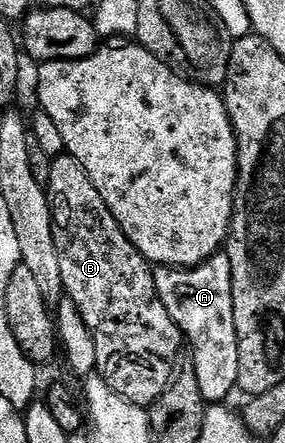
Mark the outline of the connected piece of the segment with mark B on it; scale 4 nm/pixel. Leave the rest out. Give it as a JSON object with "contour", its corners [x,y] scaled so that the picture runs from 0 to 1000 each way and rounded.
{"contour":[[[218,348],[179,361],[165,431],[179,445],[186,526],[193,528],[193,555],[207,564],[207,612],[221,616],[228,668],[270,693],[277,709],[291,718],[291,727],[305,736],[305,745],[319,745],[319,754],[333,763],[333,808],[340,810],[337,847],[358,849],[375,862],[375,871],[389,871],[389,880],[404,880],[404,889],[418,889],[449,912],[530,914],[593,878],[596,865],[614,847],[607,819],[621,813],[621,792],[642,786],[639,754],[614,736],[600,709],[586,709],[586,691],[572,691],[572,682],[544,655],[537,605],[523,589],[502,585],[488,573],[488,564],[474,564],[474,555],[460,555],[446,528],[432,528],[432,519],[418,510],[418,501],[404,501],[389,474],[375,474],[375,456],[361,456],[347,429],[333,429],[333,420],[312,409],[305,384],[291,384],[291,375],[260,352]]]}

